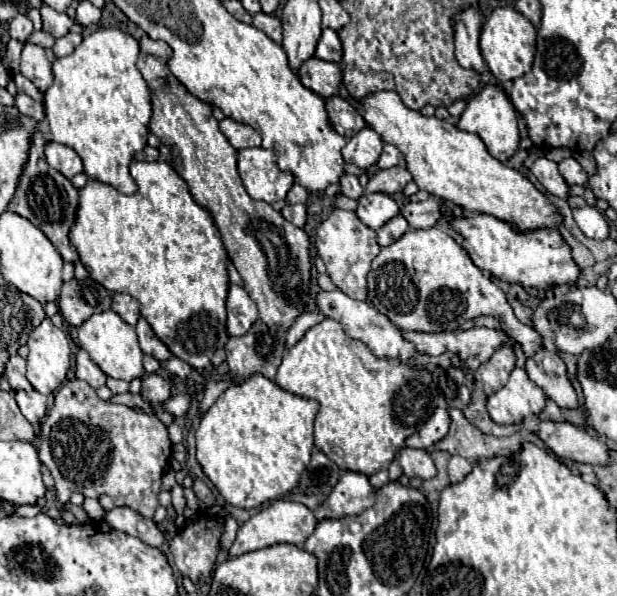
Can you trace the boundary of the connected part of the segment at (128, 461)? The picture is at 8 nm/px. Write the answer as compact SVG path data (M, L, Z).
M79 379L61 385L61 389L55 393L55 403L47 413L47 419L41 421L39 459L51 471L55 479L57 501L61 503L67 503L71 493L83 493L85 497L109 495L117 507L129 507L149 519L159 507L157 495L161 491L161 479L169 469L169 457L171 441L167 427L155 415L147 415L127 405L101 401L95 395L95 389Z

